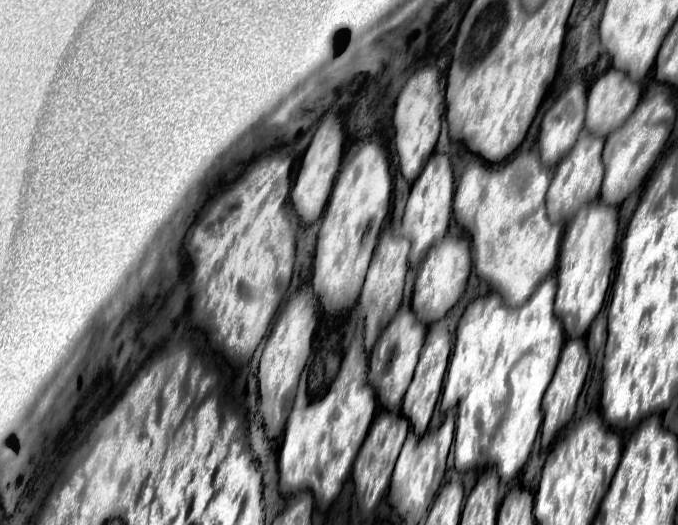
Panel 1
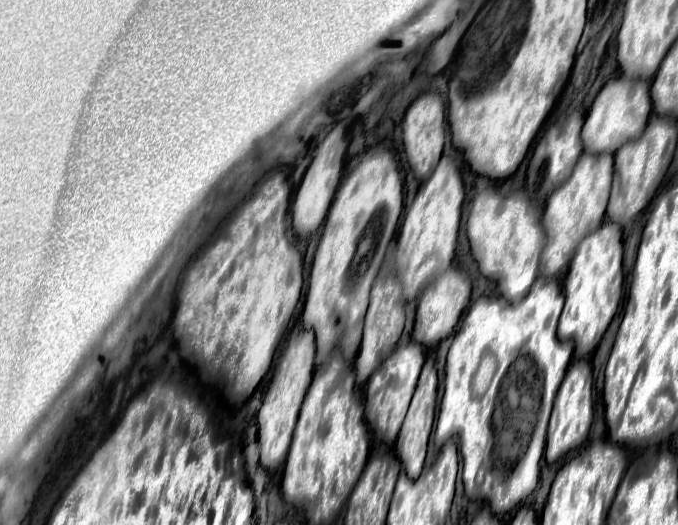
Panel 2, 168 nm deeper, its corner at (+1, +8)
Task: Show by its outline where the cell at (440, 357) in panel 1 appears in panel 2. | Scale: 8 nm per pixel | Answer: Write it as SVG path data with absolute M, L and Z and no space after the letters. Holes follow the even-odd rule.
M430 353L428 359L426 359L426 363L424 363L424 367L422 367L416 393L412 397L408 415L404 419L402 431L400 431L396 447L394 447L394 453L400 459L400 465L408 473L410 479L418 479L420 473L422 473L422 467L424 467L424 459L426 459L426 451L428 451L428 437L430 437L432 423L434 423L434 413L436 413L436 389L438 389L438 375L436 375L434 355Z

